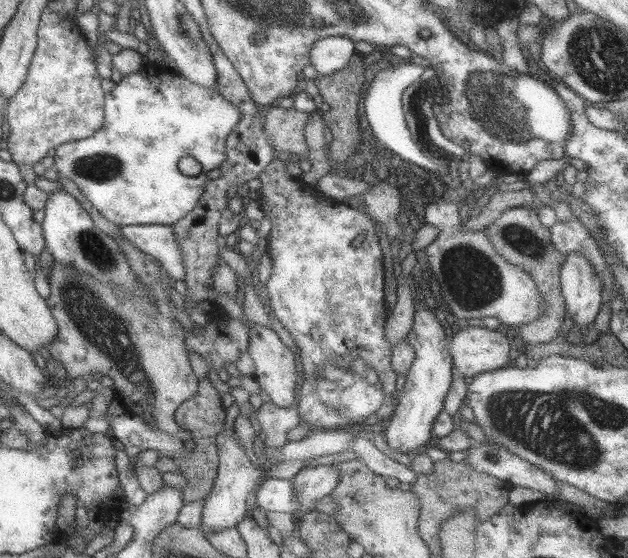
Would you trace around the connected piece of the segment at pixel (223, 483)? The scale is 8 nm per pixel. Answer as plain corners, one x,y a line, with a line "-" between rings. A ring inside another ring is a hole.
234,402
225,411
225,425
223,431
215,437
217,446
217,473
209,493
205,497
201,511
200,531
204,533
215,533
225,529
236,527
247,514
245,499
249,491
253,490
255,483
261,476
267,477
261,467
255,468
247,457
247,453
242,448
235,436
233,424
238,415
239,405

